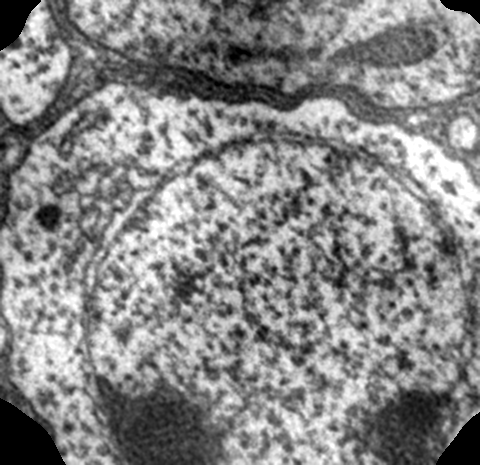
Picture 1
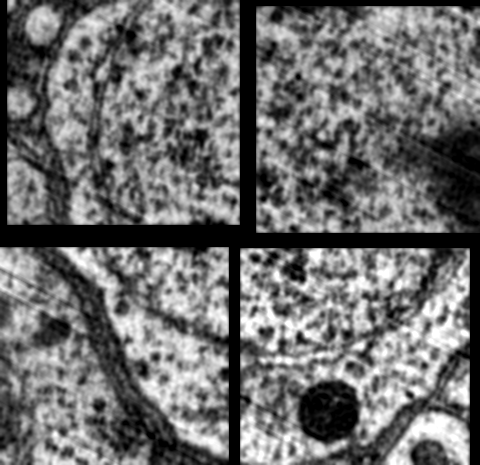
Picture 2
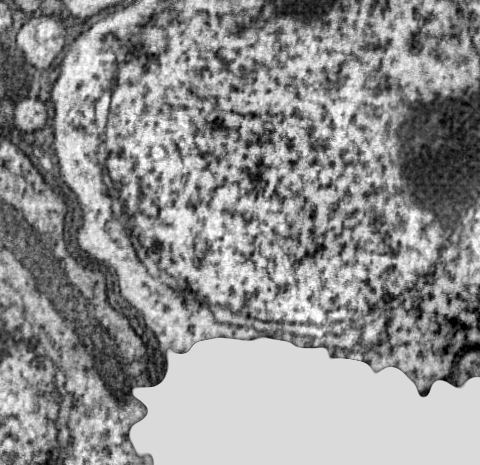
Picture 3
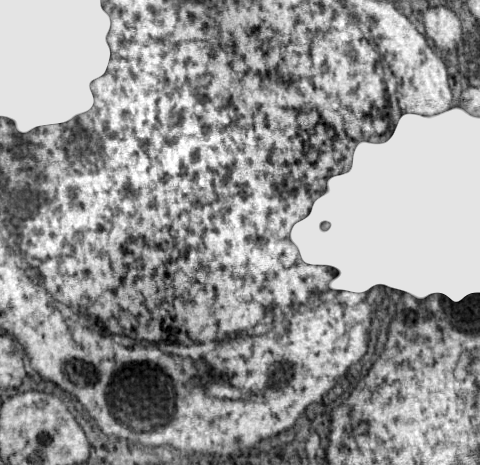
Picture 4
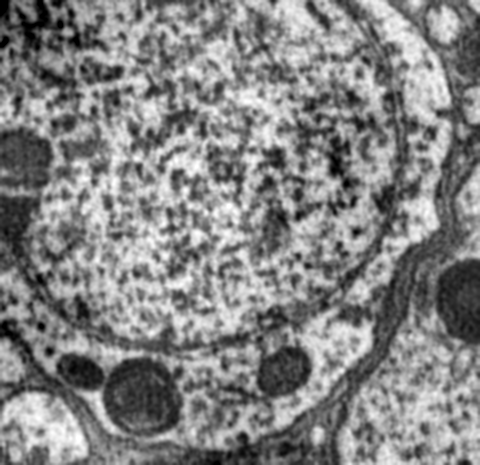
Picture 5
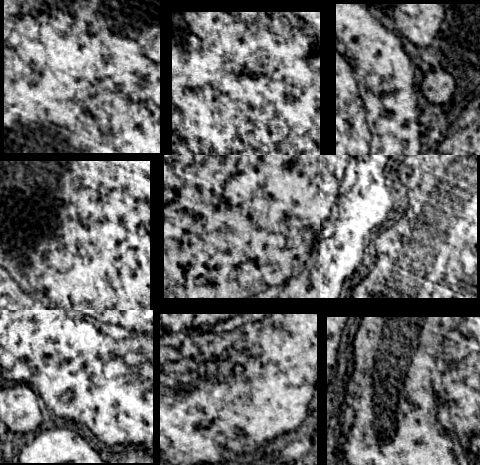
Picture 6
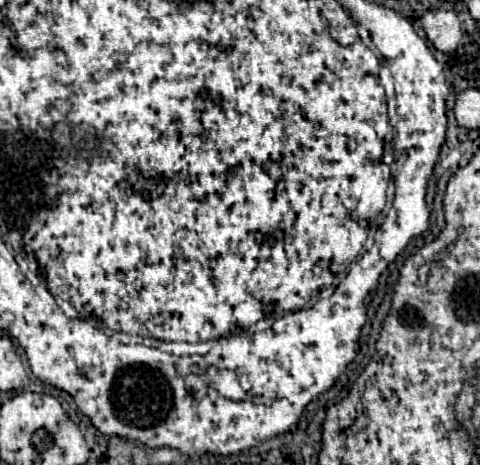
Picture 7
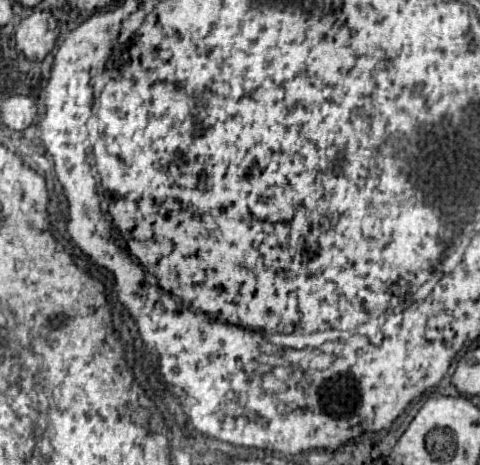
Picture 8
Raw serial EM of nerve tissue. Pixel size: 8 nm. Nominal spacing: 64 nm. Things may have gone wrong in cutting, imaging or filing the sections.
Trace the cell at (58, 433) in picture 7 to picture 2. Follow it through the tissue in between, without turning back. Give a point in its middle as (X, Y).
(409, 462)

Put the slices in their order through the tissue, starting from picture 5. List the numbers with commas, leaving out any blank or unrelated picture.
5, 4, 7, 2, 8, 1, 3, 6

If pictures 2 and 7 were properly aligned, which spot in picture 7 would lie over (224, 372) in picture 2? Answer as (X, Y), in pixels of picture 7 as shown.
(244, 358)

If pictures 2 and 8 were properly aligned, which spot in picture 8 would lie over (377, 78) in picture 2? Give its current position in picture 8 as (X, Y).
(362, 73)

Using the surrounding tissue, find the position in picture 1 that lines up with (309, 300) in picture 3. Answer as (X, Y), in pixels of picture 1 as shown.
(143, 248)

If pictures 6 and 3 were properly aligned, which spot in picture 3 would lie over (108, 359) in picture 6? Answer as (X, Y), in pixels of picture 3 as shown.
(382, 340)

